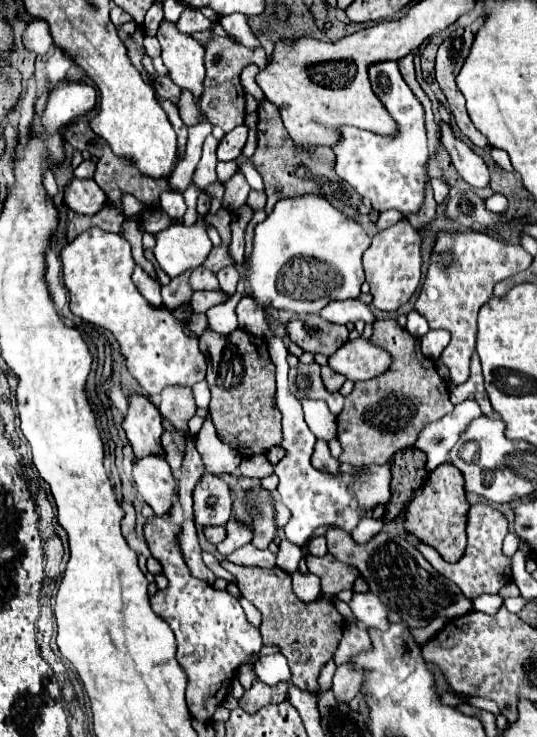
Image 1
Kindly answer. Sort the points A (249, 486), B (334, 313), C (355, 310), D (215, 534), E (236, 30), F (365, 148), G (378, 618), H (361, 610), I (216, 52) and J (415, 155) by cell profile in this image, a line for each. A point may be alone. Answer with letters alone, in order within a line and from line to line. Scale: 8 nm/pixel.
A
B C
D
E
F J
G H
I

